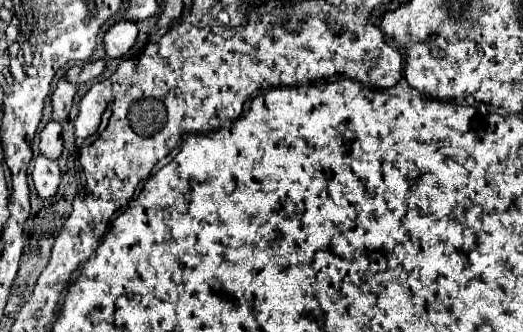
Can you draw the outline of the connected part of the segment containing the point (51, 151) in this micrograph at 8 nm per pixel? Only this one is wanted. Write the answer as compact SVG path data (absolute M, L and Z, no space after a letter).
M49 122L43 130L41 130L41 142L39 142L41 154L45 158L53 158L57 160L61 156L63 150L63 140L61 140L61 124L59 122Z

